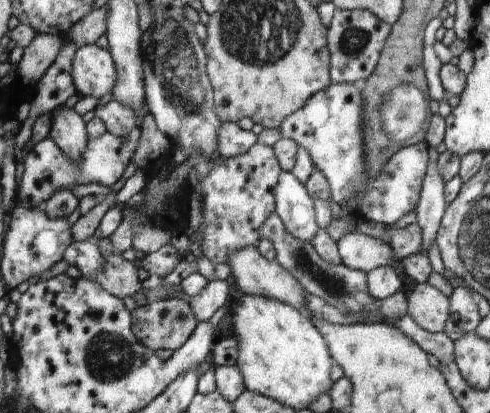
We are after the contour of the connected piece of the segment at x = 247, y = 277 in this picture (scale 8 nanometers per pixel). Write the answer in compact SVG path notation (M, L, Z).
M256 245L241 247L238 251L229 253L226 262L230 266L234 282L244 294L271 297L283 301L285 304L290 304L297 310L304 307L304 294L307 292L300 285L300 282L276 260L268 261L264 256L261 256Z

